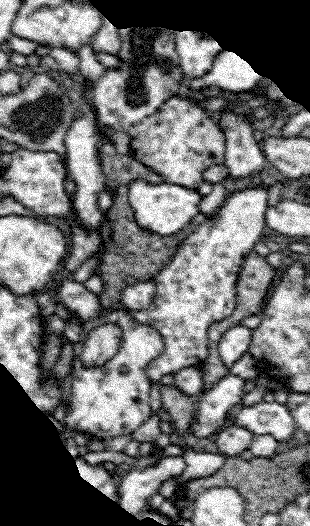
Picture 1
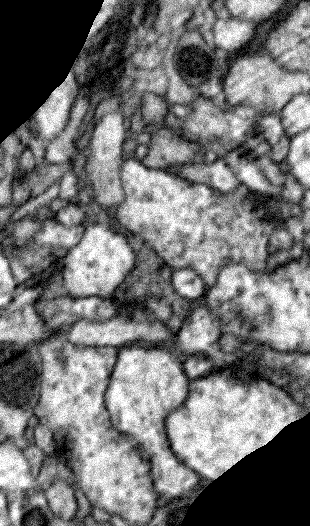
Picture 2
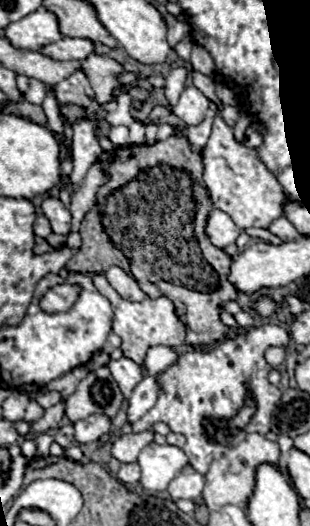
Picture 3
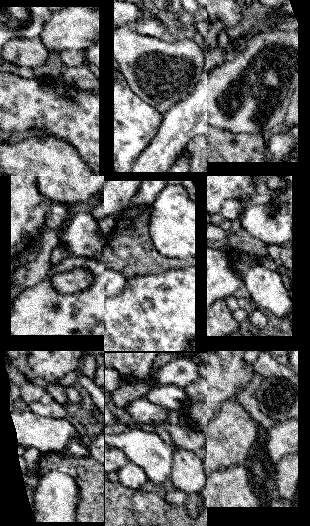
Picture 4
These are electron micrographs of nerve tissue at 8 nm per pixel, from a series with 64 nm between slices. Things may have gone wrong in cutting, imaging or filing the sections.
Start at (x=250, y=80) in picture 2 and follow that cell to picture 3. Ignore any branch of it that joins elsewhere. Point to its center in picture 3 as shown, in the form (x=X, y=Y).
(x=232, y=479)

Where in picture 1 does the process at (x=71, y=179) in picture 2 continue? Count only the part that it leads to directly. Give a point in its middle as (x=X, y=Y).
(x=245, y=156)

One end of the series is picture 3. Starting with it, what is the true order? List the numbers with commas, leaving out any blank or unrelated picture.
3, 1, 4, 2

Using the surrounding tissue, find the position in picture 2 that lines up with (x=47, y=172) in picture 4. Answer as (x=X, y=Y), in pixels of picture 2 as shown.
(x=141, y=404)

